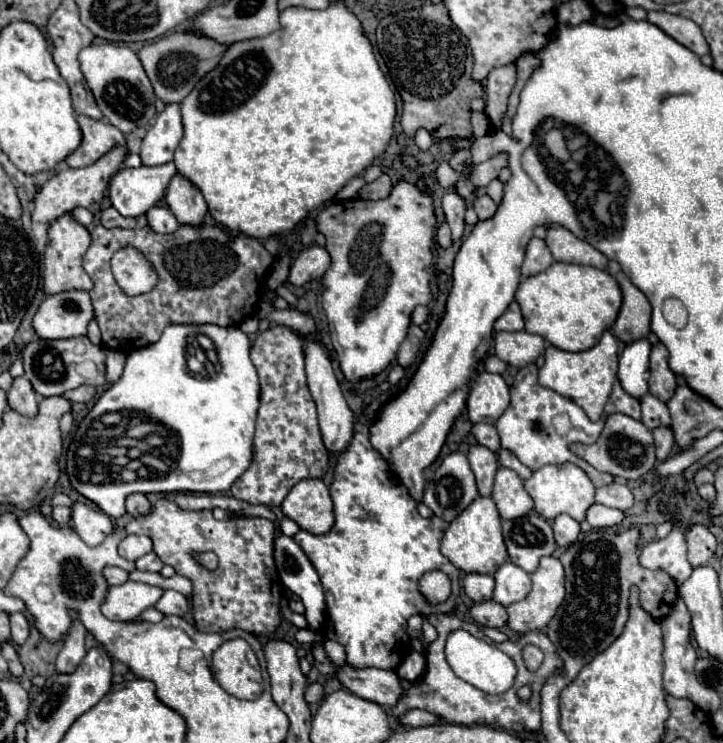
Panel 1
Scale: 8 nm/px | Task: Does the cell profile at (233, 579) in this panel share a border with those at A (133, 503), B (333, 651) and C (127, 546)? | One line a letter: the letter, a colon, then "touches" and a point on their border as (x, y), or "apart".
A: touches (140, 515)
B: apart
C: touches (146, 535)

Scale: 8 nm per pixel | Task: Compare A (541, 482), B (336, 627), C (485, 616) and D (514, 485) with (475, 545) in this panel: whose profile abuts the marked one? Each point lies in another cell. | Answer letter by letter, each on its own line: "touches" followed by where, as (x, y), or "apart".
A: apart
B: touches (444, 555)
C: apart
D: touches (496, 507)

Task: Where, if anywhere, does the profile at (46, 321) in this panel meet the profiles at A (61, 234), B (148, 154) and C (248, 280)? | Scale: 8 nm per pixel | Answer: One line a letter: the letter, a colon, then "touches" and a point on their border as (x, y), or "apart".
A: touches (68, 290)
B: apart
C: touches (91, 304)

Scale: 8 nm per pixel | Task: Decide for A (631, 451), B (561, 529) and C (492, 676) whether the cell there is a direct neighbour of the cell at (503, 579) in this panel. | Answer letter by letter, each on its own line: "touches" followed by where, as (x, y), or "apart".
A: apart
B: apart
C: apart

